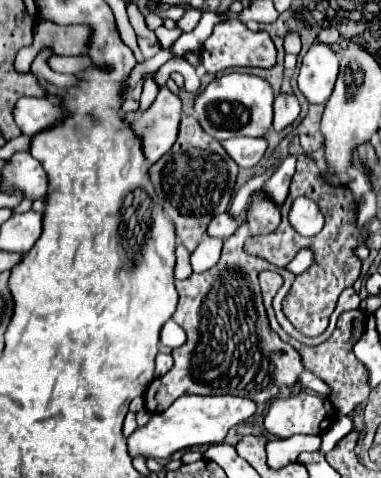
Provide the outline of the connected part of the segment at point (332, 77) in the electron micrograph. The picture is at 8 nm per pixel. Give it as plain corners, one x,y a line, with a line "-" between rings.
314,44
304,54
298,74
298,88
310,104
324,104
339,74
340,58
326,44

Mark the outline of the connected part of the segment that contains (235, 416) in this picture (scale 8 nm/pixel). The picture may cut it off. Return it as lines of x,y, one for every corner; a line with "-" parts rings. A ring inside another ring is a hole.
186,394
186,396
180,396
164,412
152,414
146,426
138,428
132,436
128,436
128,450
130,450
130,456
168,458
186,446
218,444
218,442
224,442
230,428
246,422
254,412
256,412
256,404
248,398

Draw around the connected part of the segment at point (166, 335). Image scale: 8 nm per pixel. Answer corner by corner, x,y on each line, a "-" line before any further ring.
168,320
168,322
162,326
160,342
166,344
166,346
170,346
170,348
176,348
176,346
180,346
182,342
186,342
186,334
184,334
184,330
182,330
174,320

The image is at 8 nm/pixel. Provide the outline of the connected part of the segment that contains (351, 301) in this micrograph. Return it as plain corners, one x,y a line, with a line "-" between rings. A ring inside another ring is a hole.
346,288
346,290
340,294
340,298
338,298
338,304
336,304
336,308
330,316
328,328
326,328
320,336
310,338
310,336
302,336
300,332
296,332
296,334
294,334
294,338
296,338
296,340
300,340
302,344
310,344
310,346
320,344
320,342
324,342
324,340
328,340
328,338
332,336
338,316
340,316
342,312
346,312
346,310
356,310
358,306
360,306
360,298
358,298
358,294
354,292
354,288

